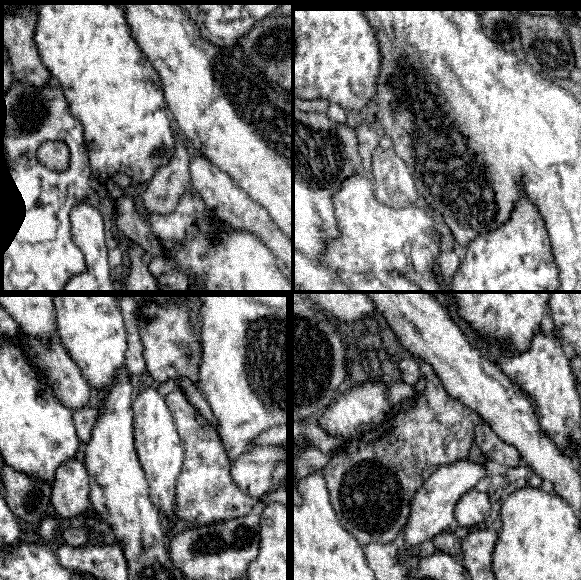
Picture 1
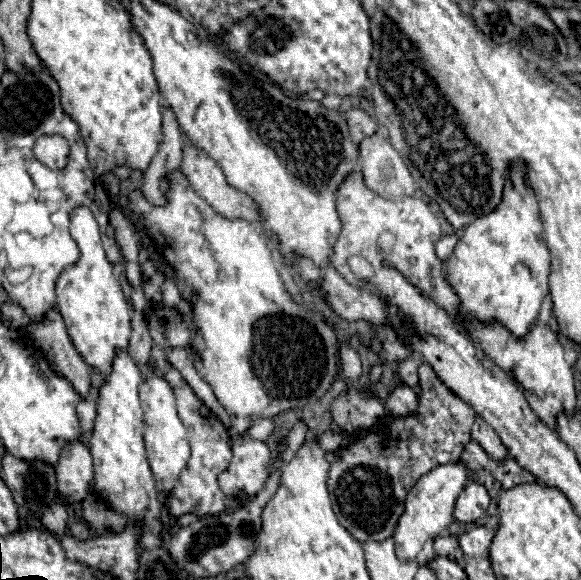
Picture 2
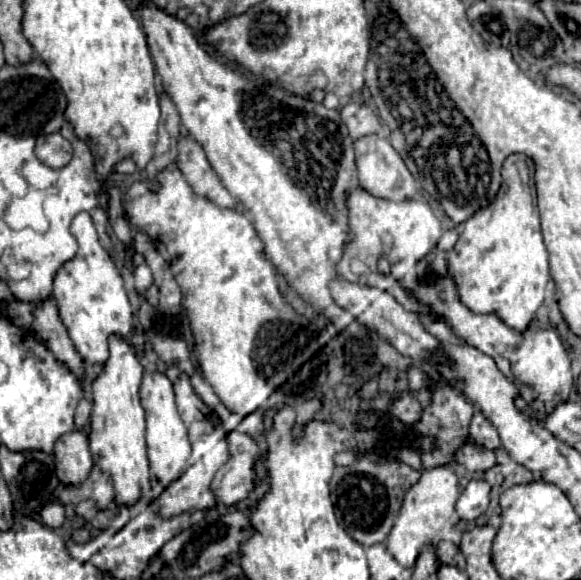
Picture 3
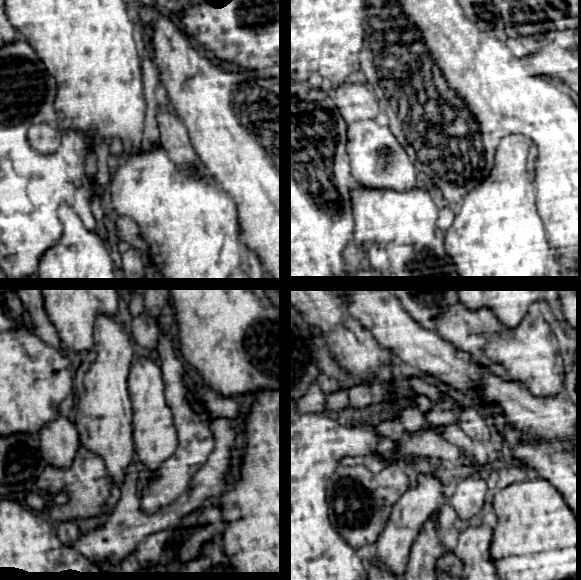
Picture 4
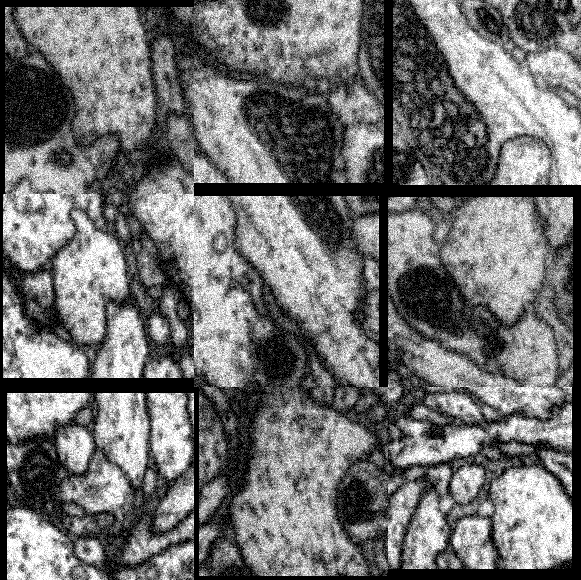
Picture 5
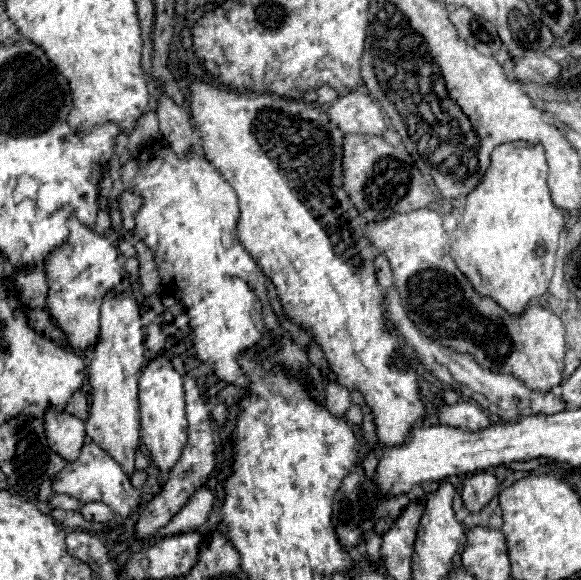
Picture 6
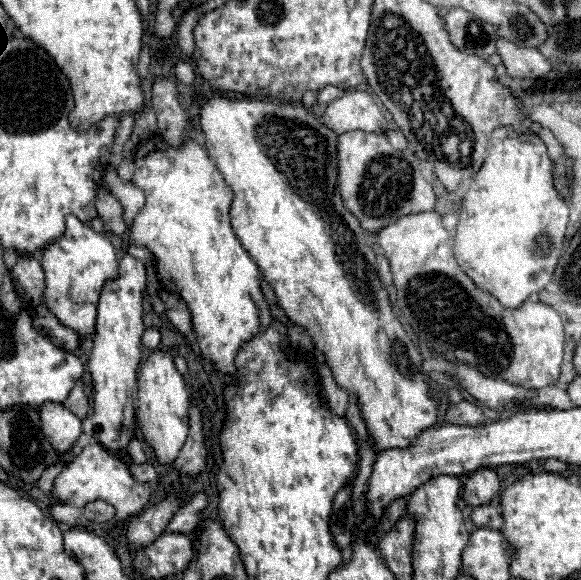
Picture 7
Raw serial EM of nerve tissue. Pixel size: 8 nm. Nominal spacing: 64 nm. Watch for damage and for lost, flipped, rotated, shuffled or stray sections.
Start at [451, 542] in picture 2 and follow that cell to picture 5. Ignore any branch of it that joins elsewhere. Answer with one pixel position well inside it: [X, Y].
[447, 562]

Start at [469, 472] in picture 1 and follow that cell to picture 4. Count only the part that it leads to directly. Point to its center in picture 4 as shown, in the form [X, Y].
[393, 547]

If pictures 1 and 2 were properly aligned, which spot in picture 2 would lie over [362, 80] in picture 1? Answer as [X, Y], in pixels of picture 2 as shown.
[358, 70]

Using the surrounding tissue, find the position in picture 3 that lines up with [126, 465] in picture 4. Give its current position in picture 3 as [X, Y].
[138, 474]

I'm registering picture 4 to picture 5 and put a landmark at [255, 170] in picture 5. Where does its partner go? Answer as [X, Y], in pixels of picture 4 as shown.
[247, 169]

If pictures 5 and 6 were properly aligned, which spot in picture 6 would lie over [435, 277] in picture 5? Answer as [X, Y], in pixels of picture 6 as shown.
[444, 274]

